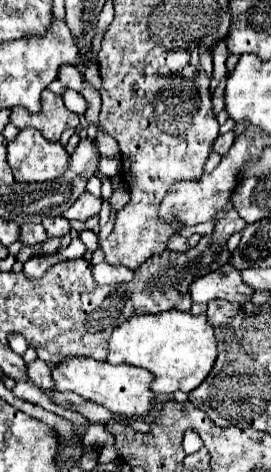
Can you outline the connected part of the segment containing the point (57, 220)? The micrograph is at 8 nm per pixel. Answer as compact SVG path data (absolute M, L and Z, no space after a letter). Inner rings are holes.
M62 216L44 218L44 220L42 220L42 226L44 226L48 238L54 238L54 236L62 238L62 236L66 236L66 234L70 232L70 222L68 222L66 218L62 218Z

